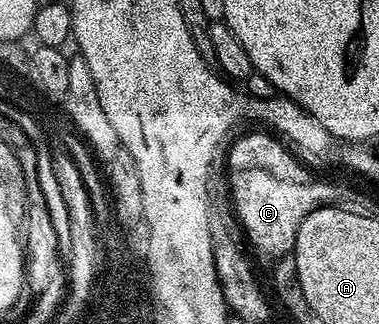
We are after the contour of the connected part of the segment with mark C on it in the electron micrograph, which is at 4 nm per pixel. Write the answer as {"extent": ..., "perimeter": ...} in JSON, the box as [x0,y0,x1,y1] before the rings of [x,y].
{"extent":[232,167,356,260],"perimeter":[[[246,167],[237,170],[232,178],[232,202],[236,205],[236,214],[244,225],[244,234],[248,242],[264,258],[279,260],[291,255],[296,249],[298,228],[302,220],[323,206],[339,206],[341,202],[356,202],[355,189],[335,186],[332,182],[311,180],[306,184],[292,184],[280,180],[258,167]]]}

